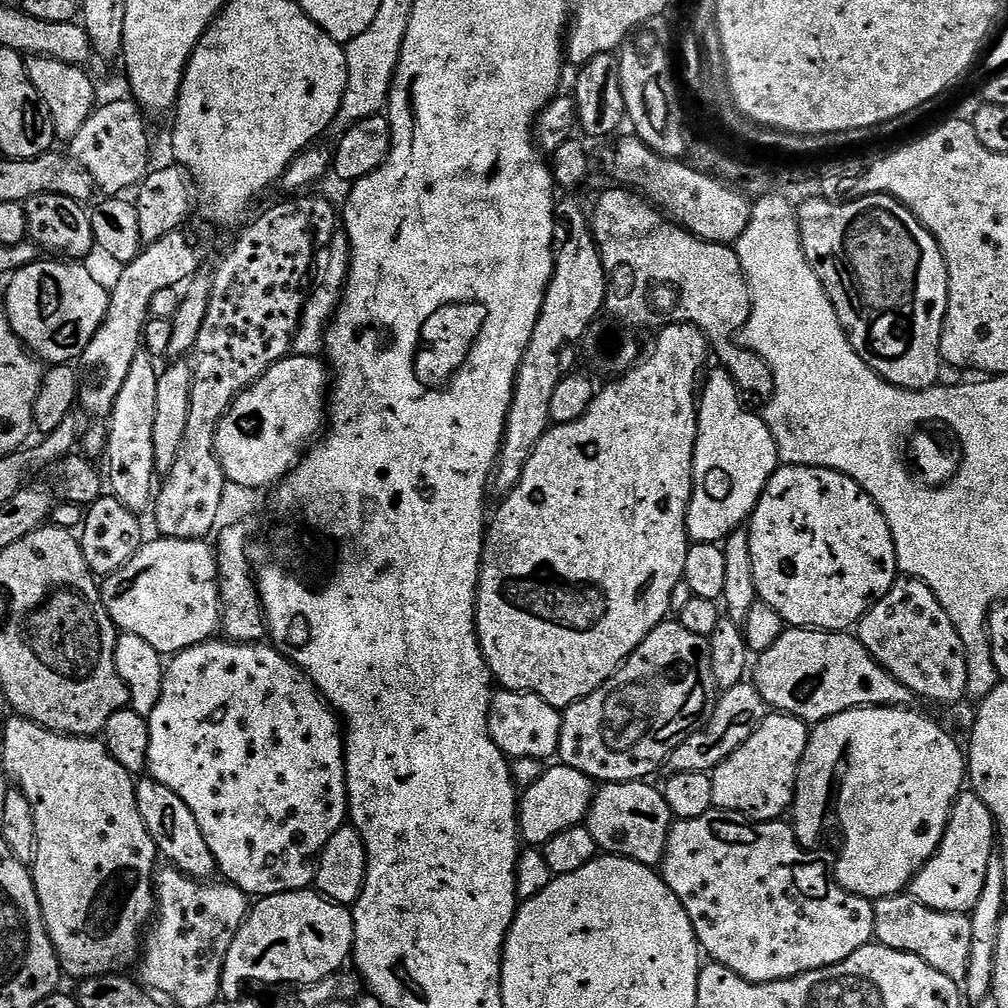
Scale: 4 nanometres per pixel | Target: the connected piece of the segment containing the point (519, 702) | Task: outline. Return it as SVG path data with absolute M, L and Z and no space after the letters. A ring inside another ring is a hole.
M500 690L493 695L488 729L492 741L509 758L538 758L551 761L560 751L560 731L562 730L561 709L550 706L533 692L510 692Z

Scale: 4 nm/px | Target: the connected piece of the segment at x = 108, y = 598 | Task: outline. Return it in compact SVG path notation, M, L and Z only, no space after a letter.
M155 539L141 544L126 566L103 577L100 601L121 633L146 638L161 656L171 658L217 635L220 581L216 578L216 553L211 543Z

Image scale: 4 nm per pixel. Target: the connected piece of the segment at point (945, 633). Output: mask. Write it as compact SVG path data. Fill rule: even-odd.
M897 579L892 589L881 600L876 601L860 620L858 638L865 650L892 677L911 690L913 697L920 699L921 696L922 699L933 700L936 704L956 704L960 699L965 699L968 691L966 682L968 663L962 638L958 638L958 630L954 630L954 622L950 622L950 617L946 615L946 610L942 610L938 598L934 598L930 586L926 586L921 580Z

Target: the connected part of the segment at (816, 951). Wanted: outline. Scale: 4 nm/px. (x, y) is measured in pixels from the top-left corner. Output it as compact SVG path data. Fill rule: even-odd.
M713 810L702 814L698 818L676 820L673 823L672 829L668 831L668 841L666 842L666 850L664 851L662 861L662 879L664 885L670 890L674 890L678 902L682 902L686 914L690 914L690 922L694 926L694 934L701 949L707 955L709 952L712 955L709 957L715 963L734 970L734 974L738 974L755 984L789 980L798 974L804 974L810 970L834 966L838 962L850 958L850 954L854 954L854 950L873 943L874 940L872 935L872 931L874 930L873 901L865 900L863 896L850 894L846 889L840 887L836 883L829 865L827 868L818 857L811 856L810 853L803 852L800 848L803 848L801 841L796 839L796 829L792 827L791 823L781 822L780 820L753 822L739 816L737 812Z

